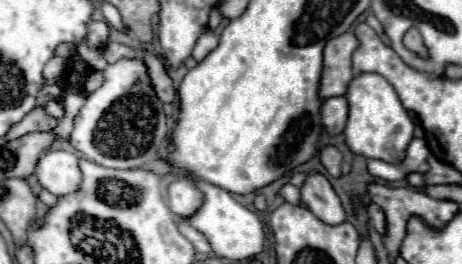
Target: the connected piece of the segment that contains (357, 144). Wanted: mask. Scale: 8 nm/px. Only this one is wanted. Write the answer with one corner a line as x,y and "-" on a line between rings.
363,73
351,81
345,97
349,101
349,119
345,127
349,149
367,159
381,159
395,165
401,163
413,139
413,121
407,109
403,109
393,85
377,73

